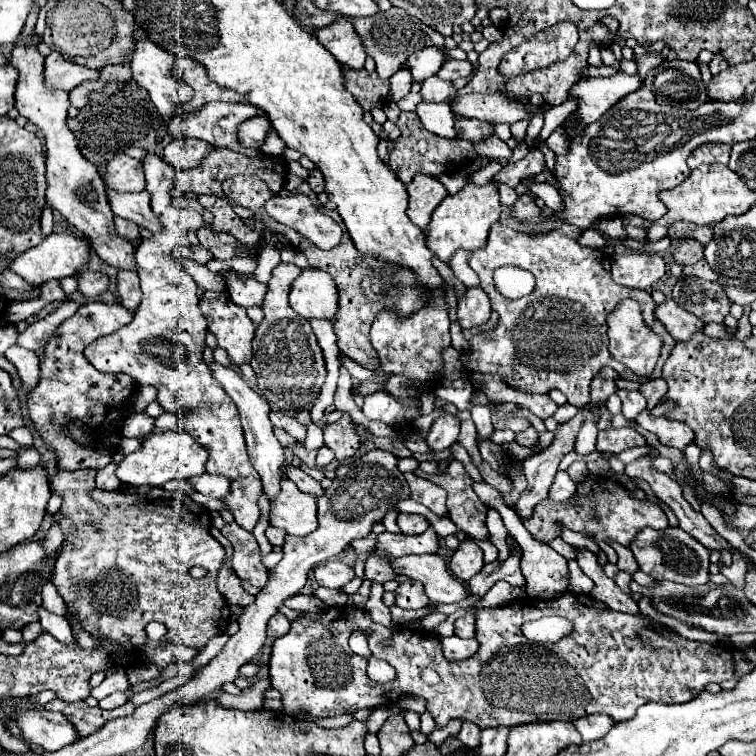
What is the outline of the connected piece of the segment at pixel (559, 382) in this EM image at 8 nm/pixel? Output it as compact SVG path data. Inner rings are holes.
M496 222L490 228L488 244L484 250L478 250L470 256L470 268L480 276L480 288L488 294L492 308L500 314L500 320L498 320L494 330L482 332L470 340L470 352L462 354L462 364L466 368L480 368L482 374L500 374L506 378L508 384L512 384L512 388L518 388L522 392L548 394L550 390L558 388L568 398L568 404L572 404L576 408L584 408L590 404L590 382L594 380L598 370L604 366L614 368L618 372L618 376L624 380L644 382L646 378L636 376L632 370L628 370L618 360L614 360L614 356L608 352L606 316L624 298L632 298L640 304L645 323L647 326L654 324L654 332L660 334L660 340L662 340L660 362L664 362L668 358L670 346L674 346L674 338L670 338L670 334L666 334L664 326L654 318L652 312L654 312L656 304L654 304L650 292L630 290L630 288L618 286L610 276L610 256L604 254L602 250L580 246L576 240L580 234L582 234L582 230L578 226L570 226L570 224L564 224L562 228L548 232L548 234L516 232L516 230L512 230L500 222ZM504 264L512 264L512 266L524 268L524 270L534 274L536 286L534 286L532 294L528 294L526 298L510 300L496 290L494 280L492 280L492 272Z

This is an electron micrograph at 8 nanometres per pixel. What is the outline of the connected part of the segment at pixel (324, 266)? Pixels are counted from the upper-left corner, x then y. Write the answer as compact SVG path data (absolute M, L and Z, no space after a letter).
M288 234L288 240L296 250L300 250L308 258L312 268L328 272L338 286L340 310L338 310L338 318L334 318L334 332L338 336L340 352L370 370L378 370L378 356L370 346L370 326L376 318L376 312L386 306L398 306L398 310L402 310L404 314L422 306L422 290L418 290L418 284L414 284L414 274L410 274L410 270L402 270L400 266L398 268L386 266L376 258L358 254L348 234L344 234L342 242L330 252L316 248L308 240L304 242L300 234L294 236Z

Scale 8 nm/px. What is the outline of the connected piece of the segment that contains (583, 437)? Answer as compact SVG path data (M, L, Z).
M584 420L582 430L576 436L576 454L586 456L596 450L596 436L598 436L598 426L592 420Z

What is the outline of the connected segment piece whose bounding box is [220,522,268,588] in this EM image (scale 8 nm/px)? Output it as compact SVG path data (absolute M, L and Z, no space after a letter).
M236 522L224 524L220 530L234 546L232 566L236 568L236 574L244 580L248 580L252 586L262 588L268 582L268 570L260 562L260 546L252 532L240 528Z

